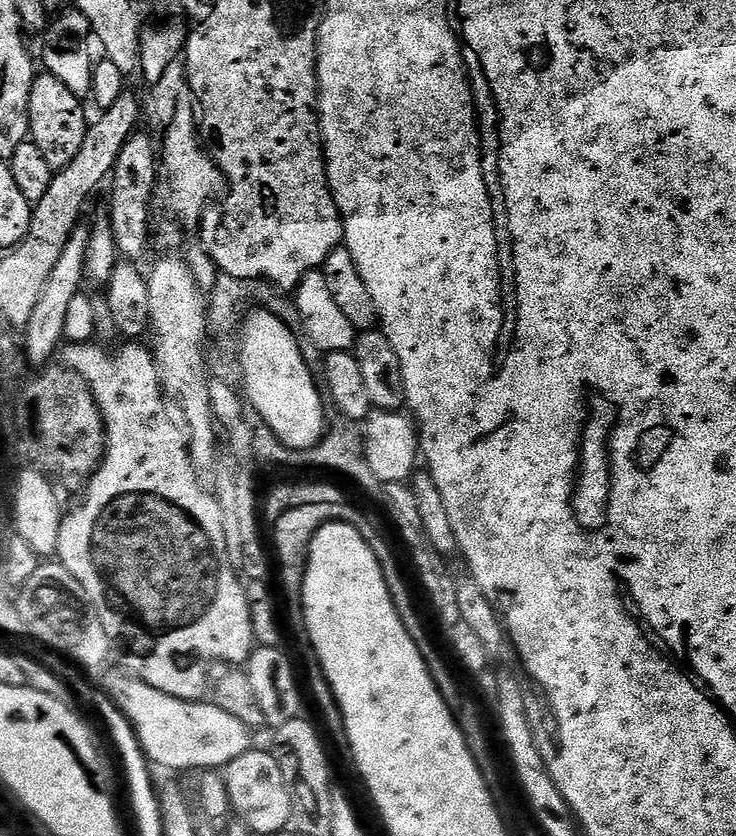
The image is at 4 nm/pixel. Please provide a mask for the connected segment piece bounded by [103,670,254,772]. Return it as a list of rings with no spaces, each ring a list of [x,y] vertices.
[[[110,671],[104,678],[103,689],[112,698],[120,711],[128,717],[128,721],[133,727],[139,746],[145,759],[168,770],[223,770],[228,767],[238,754],[246,754],[253,747],[253,729],[248,728],[238,718],[233,718],[231,714],[226,714],[226,710],[219,708],[215,702],[207,702],[203,699],[182,700],[168,695],[156,687],[150,686],[144,680],[120,671]]]

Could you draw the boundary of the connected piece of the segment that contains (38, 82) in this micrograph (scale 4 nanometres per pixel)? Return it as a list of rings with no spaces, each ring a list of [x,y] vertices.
[[[47,74],[37,75],[30,90],[30,118],[28,130],[31,143],[46,154],[46,162],[50,162],[53,170],[70,166],[74,158],[78,158],[78,150],[82,150],[82,138],[86,138],[86,130],[90,127],[89,117],[84,117],[81,97],[76,96],[58,78]]]

